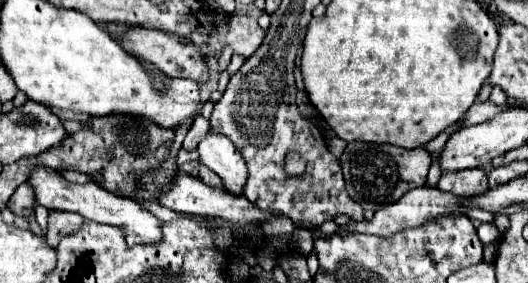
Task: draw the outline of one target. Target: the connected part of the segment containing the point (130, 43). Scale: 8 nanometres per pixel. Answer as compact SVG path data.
M134 28L134 30L120 34L118 38L122 38L124 48L128 48L136 56L156 64L166 76L192 78L198 86L208 82L208 78L210 78L210 68L204 62L204 54L200 54L200 50L196 50L194 42L190 42L188 38L176 38L176 34L168 34L162 30L148 30L148 28Z

